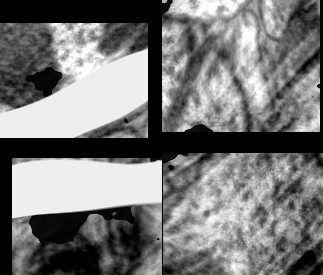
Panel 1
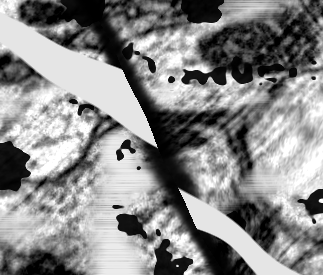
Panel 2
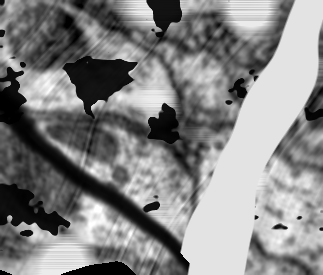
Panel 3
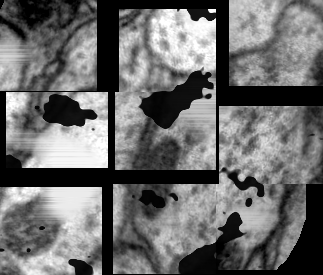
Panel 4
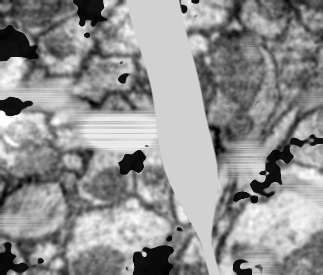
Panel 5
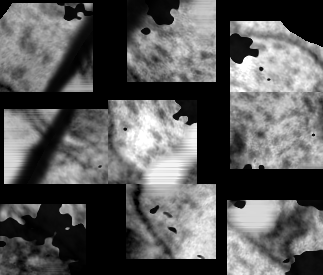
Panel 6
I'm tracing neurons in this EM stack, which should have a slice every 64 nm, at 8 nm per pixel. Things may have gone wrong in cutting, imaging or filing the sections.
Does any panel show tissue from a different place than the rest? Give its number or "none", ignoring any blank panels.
5

